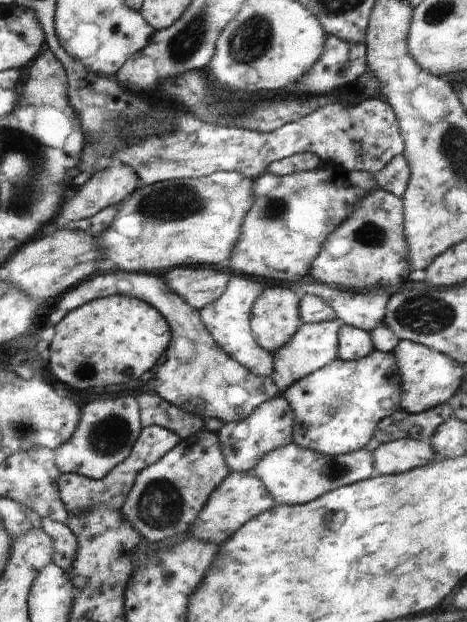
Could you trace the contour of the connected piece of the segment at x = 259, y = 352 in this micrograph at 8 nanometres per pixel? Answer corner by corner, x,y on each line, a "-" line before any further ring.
240,272
240,274
231,278
230,284
228,284
222,297
199,310
204,326
207,327
212,338
219,343
219,346
233,359
236,359
236,362
243,364
249,371
261,377
270,377
274,372
274,354
256,342
251,331
250,315
253,304
266,290
267,286
268,283
243,275

